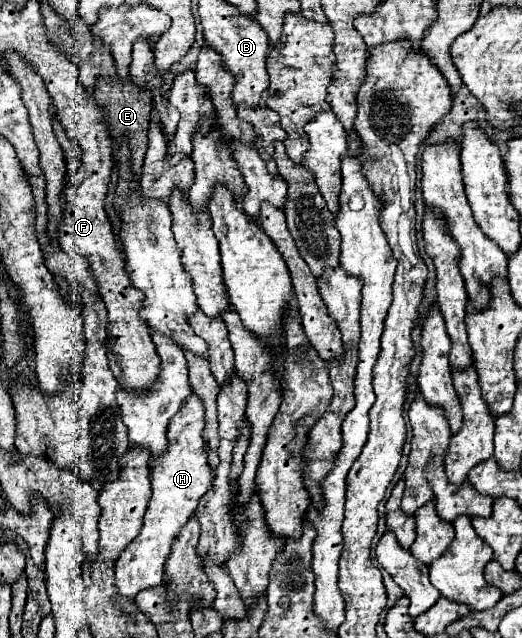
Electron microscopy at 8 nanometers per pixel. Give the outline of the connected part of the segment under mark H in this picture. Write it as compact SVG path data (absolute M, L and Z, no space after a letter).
M191 395L187 397L187 403L181 409L183 411L179 411L169 423L167 453L151 463L153 495L145 511L143 527L115 563L115 587L119 589L119 595L131 601L135 601L139 591L163 585L163 567L171 553L171 545L179 535L179 531L183 529L183 525L187 525L187 521L193 517L199 499L207 493L213 481L211 467L207 465L205 443L201 437L205 425L203 403L199 401L197 395Z

